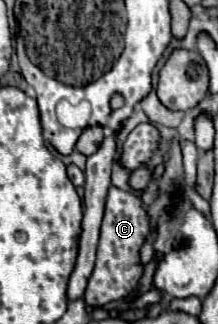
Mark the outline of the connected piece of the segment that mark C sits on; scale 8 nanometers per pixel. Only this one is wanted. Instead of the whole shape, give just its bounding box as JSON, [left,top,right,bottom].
[83,187,149,307]

